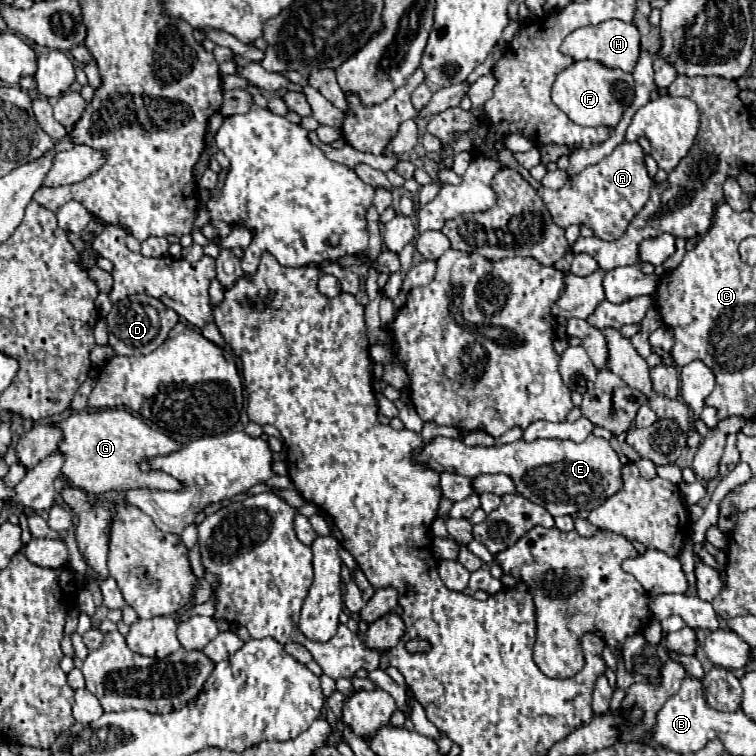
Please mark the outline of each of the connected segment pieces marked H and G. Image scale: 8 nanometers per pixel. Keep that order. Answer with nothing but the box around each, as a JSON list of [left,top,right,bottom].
[[562,19,640,71],[60,409,184,493]]

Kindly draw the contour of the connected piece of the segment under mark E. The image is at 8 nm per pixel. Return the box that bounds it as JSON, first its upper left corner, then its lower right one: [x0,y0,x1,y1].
[414,435,622,517]

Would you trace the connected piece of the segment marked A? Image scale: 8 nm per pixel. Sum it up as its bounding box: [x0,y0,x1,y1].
[538,143,652,241]

